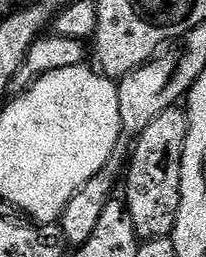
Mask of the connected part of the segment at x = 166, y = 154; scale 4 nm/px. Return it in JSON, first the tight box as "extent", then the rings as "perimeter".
{"extent":[124,108,188,238],"perimeter":[[[185,108],[160,111],[132,145],[124,173],[126,210],[139,238],[170,237],[180,211],[180,167],[184,159],[184,139],[188,139]]]}

